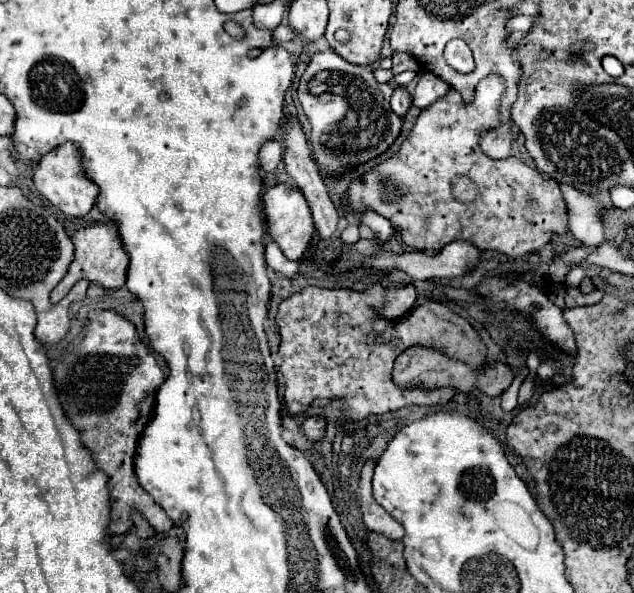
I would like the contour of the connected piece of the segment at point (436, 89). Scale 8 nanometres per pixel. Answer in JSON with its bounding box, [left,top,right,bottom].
[413,72,447,108]

